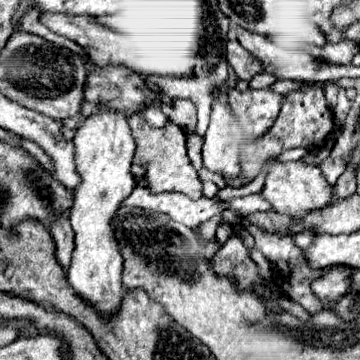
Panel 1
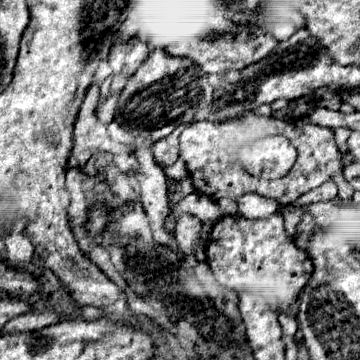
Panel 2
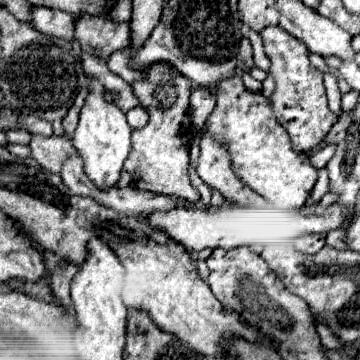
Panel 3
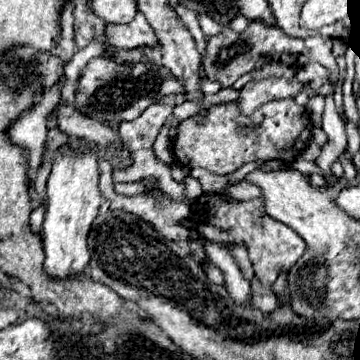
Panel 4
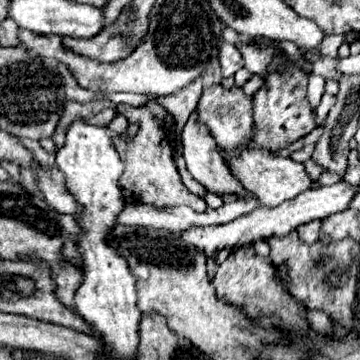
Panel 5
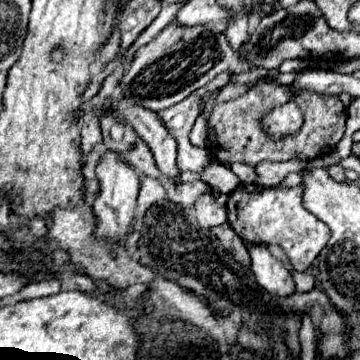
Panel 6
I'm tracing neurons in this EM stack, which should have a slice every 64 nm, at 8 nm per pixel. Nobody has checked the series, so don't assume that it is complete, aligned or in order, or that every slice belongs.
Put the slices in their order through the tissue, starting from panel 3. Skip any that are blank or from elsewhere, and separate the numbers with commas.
3, 5, 1, 4, 6, 2

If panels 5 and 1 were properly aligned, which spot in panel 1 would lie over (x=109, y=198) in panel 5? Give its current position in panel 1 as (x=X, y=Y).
(x=118, y=178)

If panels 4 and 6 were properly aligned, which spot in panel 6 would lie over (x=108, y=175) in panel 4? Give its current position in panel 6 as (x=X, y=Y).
(x=148, y=159)

